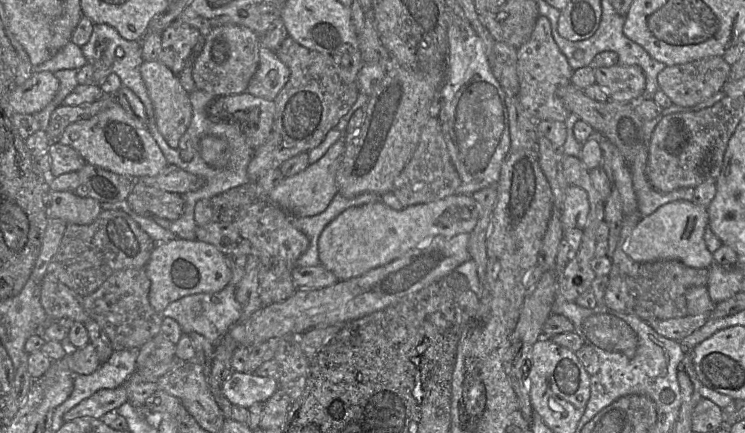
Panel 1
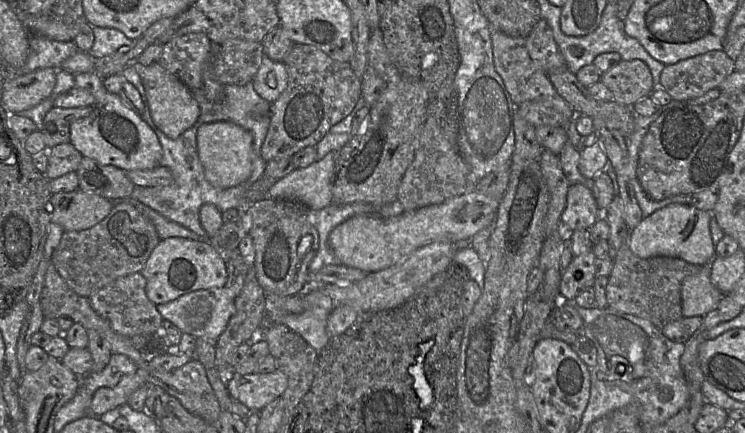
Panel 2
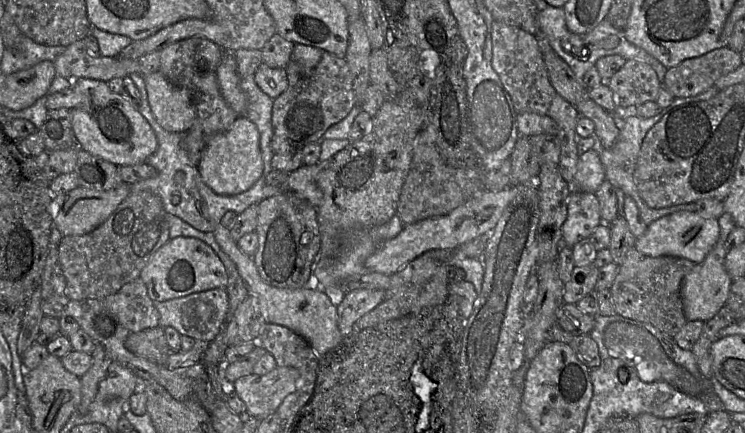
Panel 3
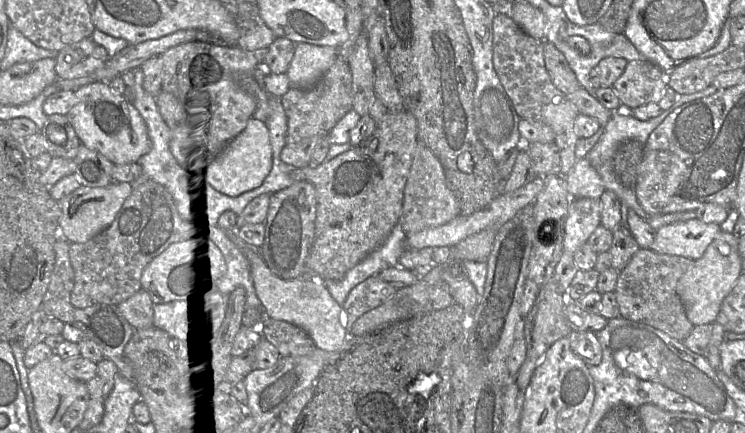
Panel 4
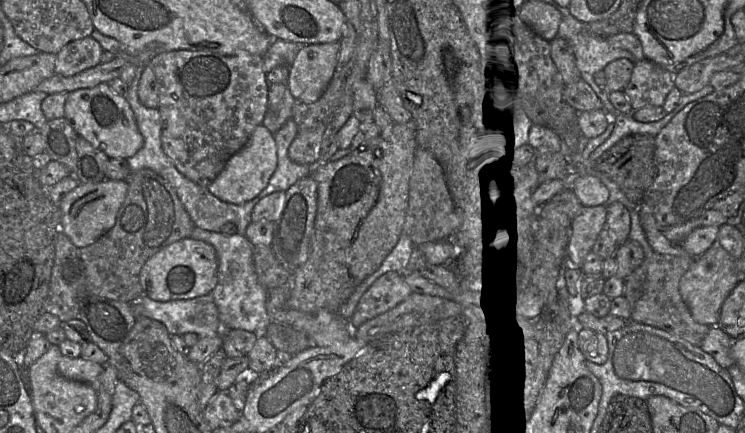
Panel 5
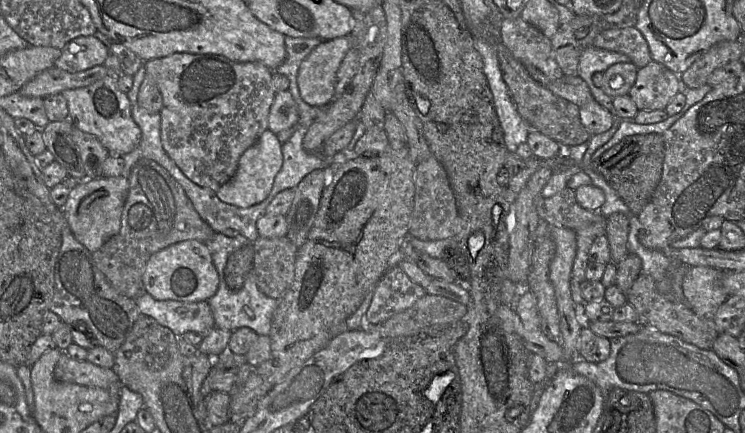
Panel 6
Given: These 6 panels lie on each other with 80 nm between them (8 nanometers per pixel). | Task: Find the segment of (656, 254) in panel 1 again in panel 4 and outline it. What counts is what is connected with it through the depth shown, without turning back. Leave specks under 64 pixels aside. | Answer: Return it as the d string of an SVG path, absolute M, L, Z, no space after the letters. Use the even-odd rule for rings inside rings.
M700 219L672 223L656 231L652 250L660 254L678 255L696 261L703 257L705 251L720 231L721 226L719 224L705 223Z

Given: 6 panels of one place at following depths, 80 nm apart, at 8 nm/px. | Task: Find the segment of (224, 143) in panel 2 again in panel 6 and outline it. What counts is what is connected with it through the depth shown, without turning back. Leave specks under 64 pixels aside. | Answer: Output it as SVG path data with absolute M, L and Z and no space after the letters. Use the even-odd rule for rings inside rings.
M270 130L264 131L257 142L240 157L235 175L215 193L224 203L249 208L263 202L270 194L275 176L283 164L282 144Z

